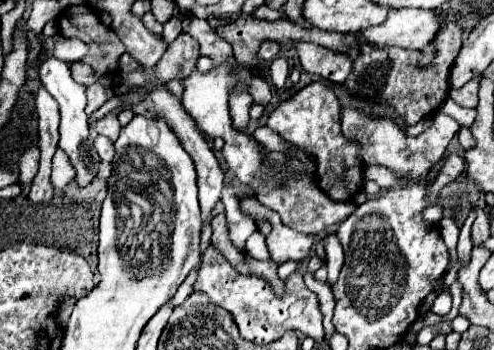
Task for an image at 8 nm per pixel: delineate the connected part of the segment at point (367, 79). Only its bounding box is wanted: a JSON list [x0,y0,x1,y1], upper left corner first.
[344,27,462,125]

